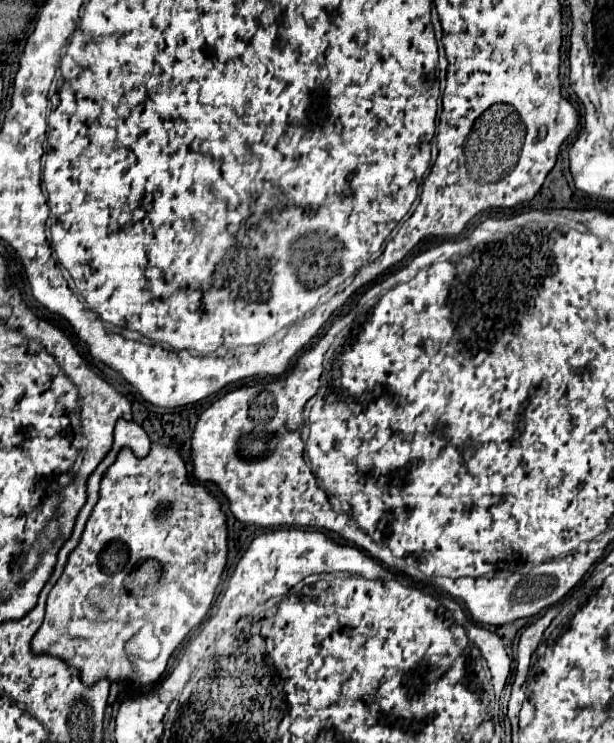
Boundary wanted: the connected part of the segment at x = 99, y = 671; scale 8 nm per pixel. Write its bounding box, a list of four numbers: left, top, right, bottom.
[32,443,228,685]

